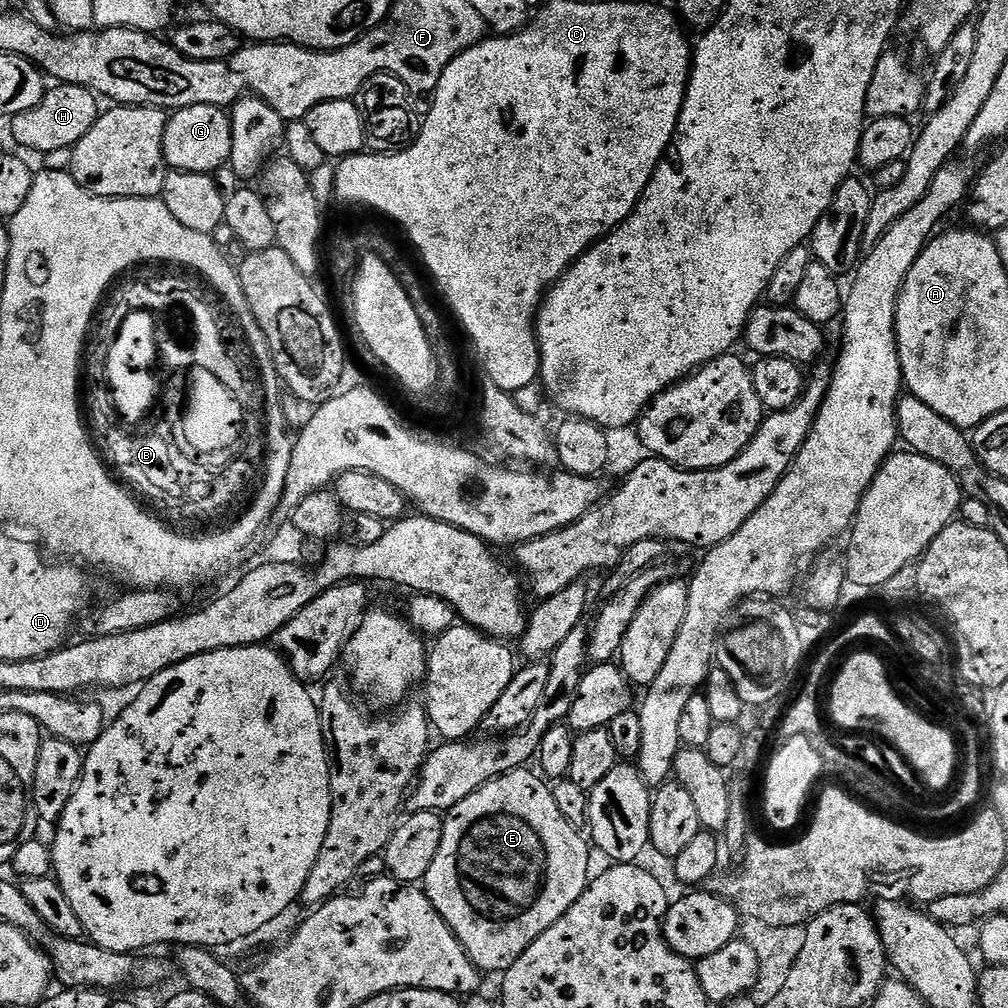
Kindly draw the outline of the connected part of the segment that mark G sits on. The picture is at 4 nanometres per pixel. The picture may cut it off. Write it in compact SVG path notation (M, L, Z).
M186 106L169 115L164 135L164 163L173 172L216 174L231 158L231 115L218 106Z

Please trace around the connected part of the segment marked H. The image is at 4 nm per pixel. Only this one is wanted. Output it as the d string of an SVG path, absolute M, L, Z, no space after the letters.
M62 83L52 87L45 91L42 102L38 102L34 110L26 110L26 114L18 114L10 120L13 138L32 152L67 153L78 141L86 138L86 134L90 134L90 126L94 126L102 111L101 101L91 88Z

